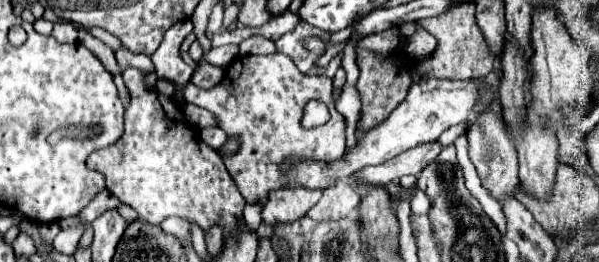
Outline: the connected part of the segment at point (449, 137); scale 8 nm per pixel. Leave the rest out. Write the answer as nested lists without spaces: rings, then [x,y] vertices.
[[[468,121],[468,123],[462,123],[462,125],[456,125],[456,127],[450,127],[448,131],[444,131],[442,135],[440,135],[440,139],[438,139],[438,143],[442,145],[442,147],[447,147],[451,143],[454,143],[456,137],[462,133],[462,131],[468,131],[468,125],[470,125],[472,121]]]

